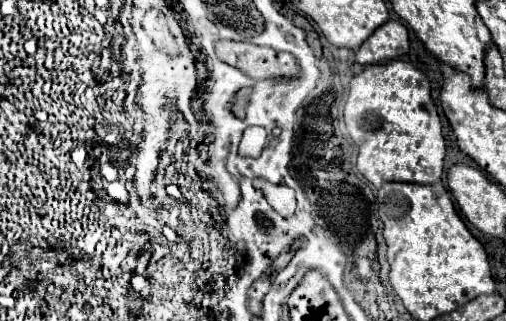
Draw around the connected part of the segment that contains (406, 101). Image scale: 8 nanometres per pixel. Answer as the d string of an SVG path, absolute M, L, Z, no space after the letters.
M405 61L371 65L351 79L345 125L359 147L357 169L377 189L385 181L437 183L443 175L445 139L427 77Z

